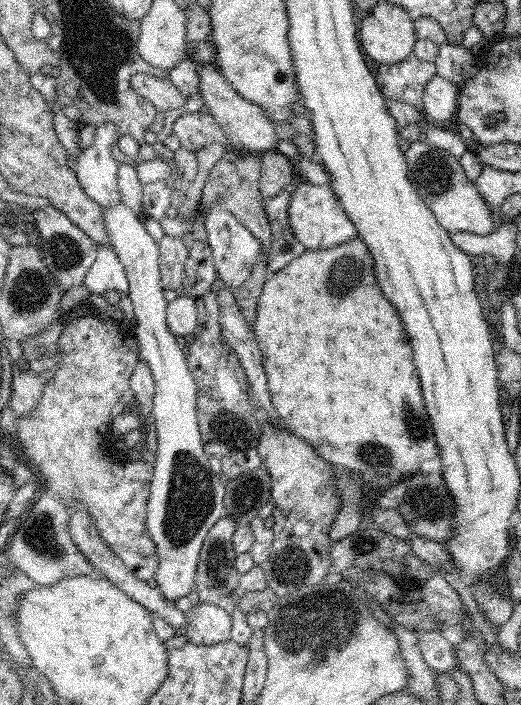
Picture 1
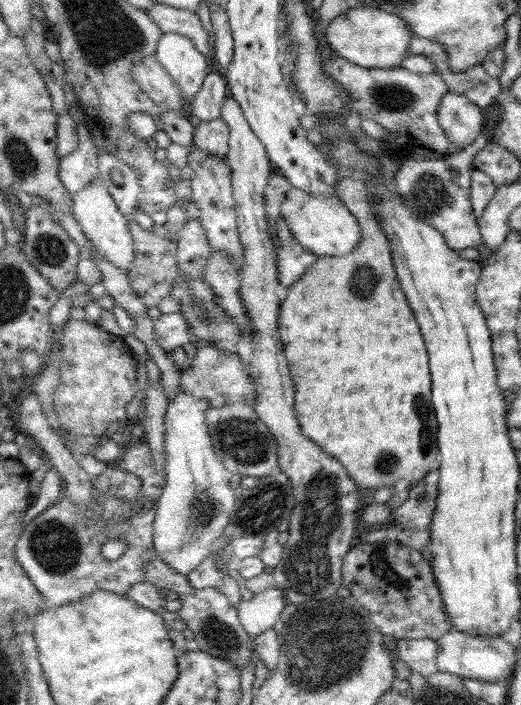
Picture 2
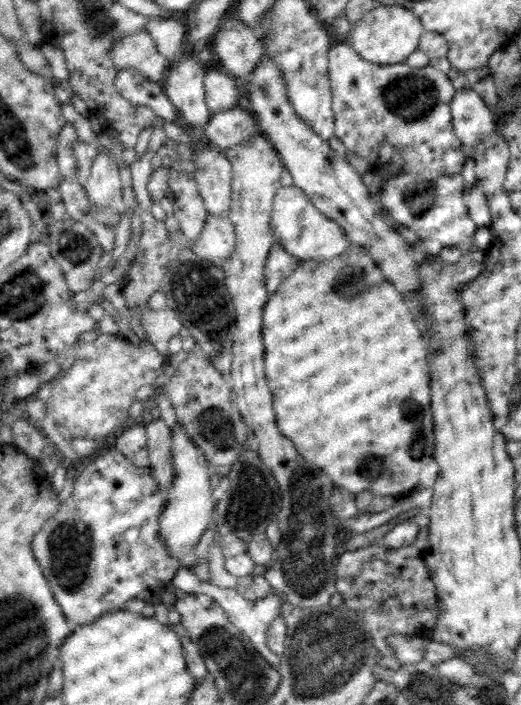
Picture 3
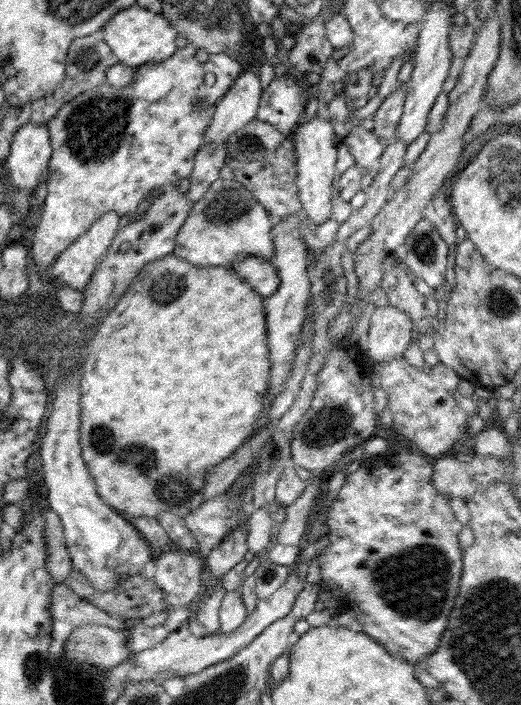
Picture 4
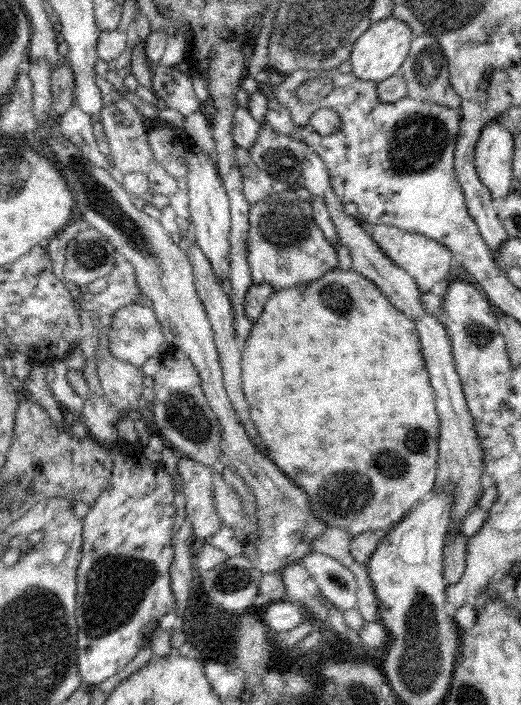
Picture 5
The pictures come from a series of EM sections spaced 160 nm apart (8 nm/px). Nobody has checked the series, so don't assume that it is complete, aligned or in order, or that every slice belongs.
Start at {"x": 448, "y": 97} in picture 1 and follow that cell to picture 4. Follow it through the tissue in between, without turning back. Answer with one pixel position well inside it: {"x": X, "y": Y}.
{"x": 30, "y": 157}

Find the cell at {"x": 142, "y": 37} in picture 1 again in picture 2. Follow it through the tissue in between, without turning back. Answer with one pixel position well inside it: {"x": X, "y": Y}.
{"x": 177, "y": 54}

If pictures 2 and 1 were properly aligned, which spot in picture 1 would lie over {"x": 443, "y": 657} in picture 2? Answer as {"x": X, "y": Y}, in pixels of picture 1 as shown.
{"x": 458, "y": 655}

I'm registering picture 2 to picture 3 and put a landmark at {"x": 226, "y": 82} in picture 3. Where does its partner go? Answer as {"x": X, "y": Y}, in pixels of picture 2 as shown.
{"x": 226, "y": 91}

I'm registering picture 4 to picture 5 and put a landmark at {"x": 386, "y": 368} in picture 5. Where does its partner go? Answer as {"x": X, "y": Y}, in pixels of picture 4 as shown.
{"x": 126, "y": 368}

